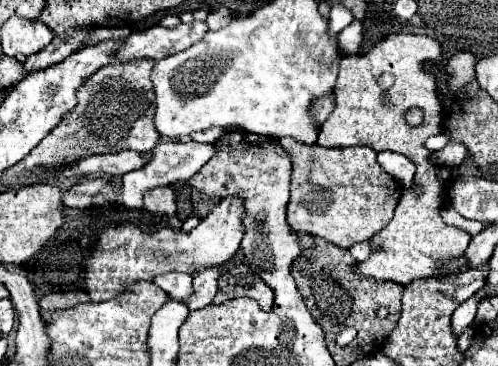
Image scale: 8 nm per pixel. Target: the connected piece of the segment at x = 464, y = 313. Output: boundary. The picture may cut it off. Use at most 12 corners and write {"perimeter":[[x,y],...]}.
{"perimeter":[[480,292],[460,304],[452,314],[452,330],[456,336],[472,324]]}

